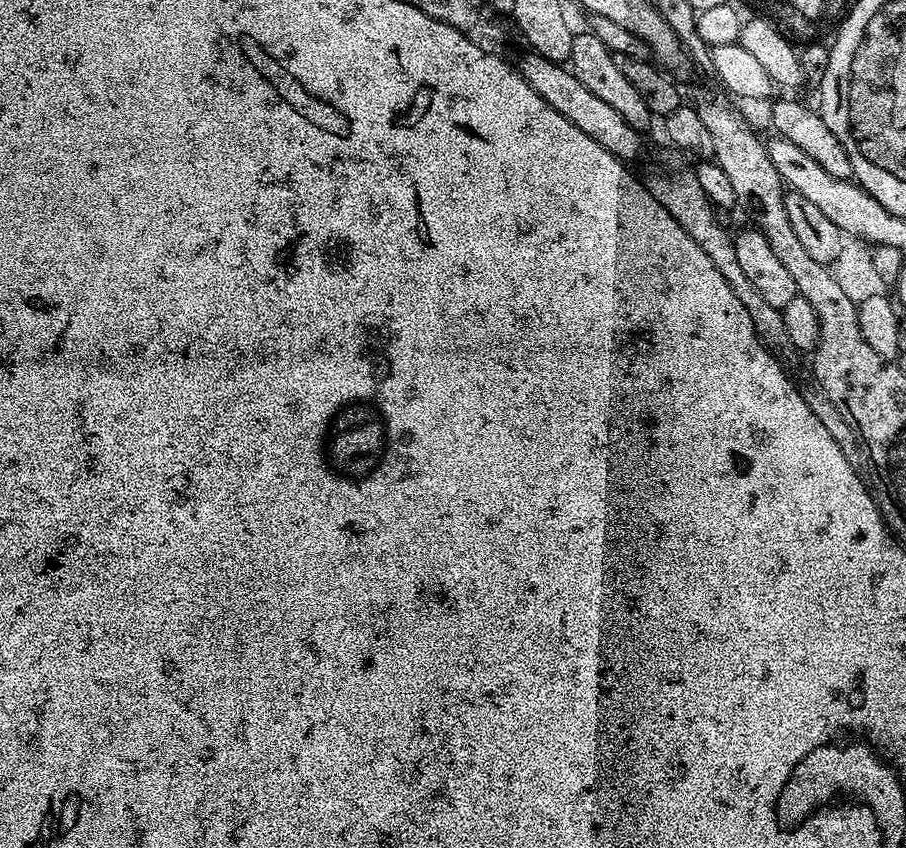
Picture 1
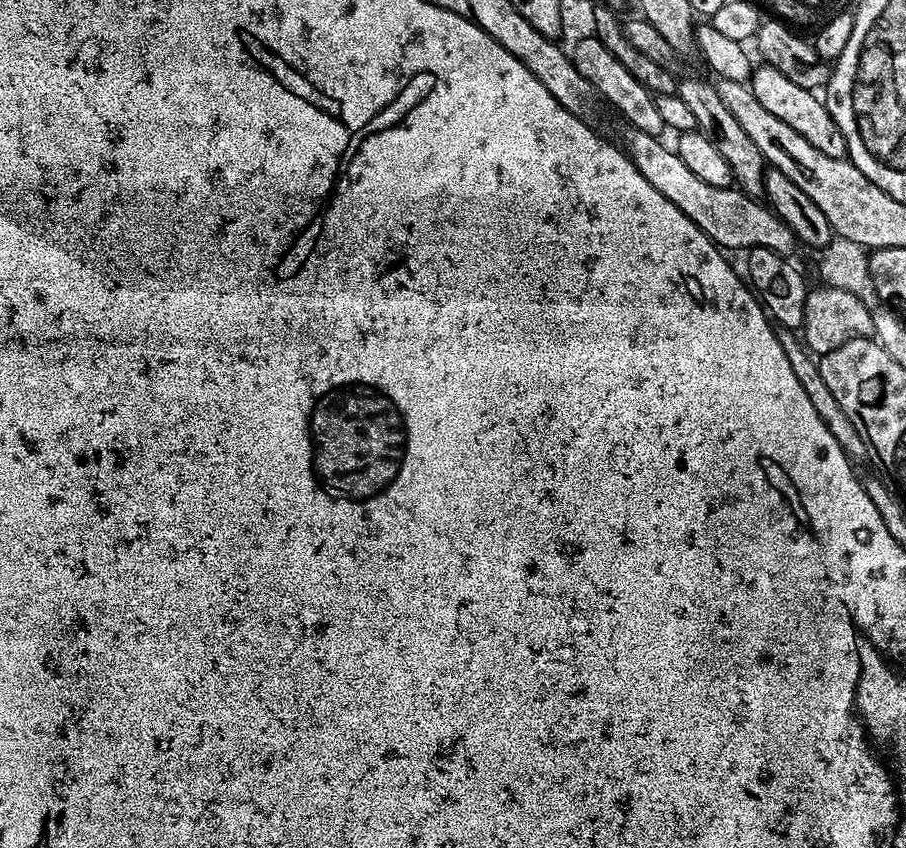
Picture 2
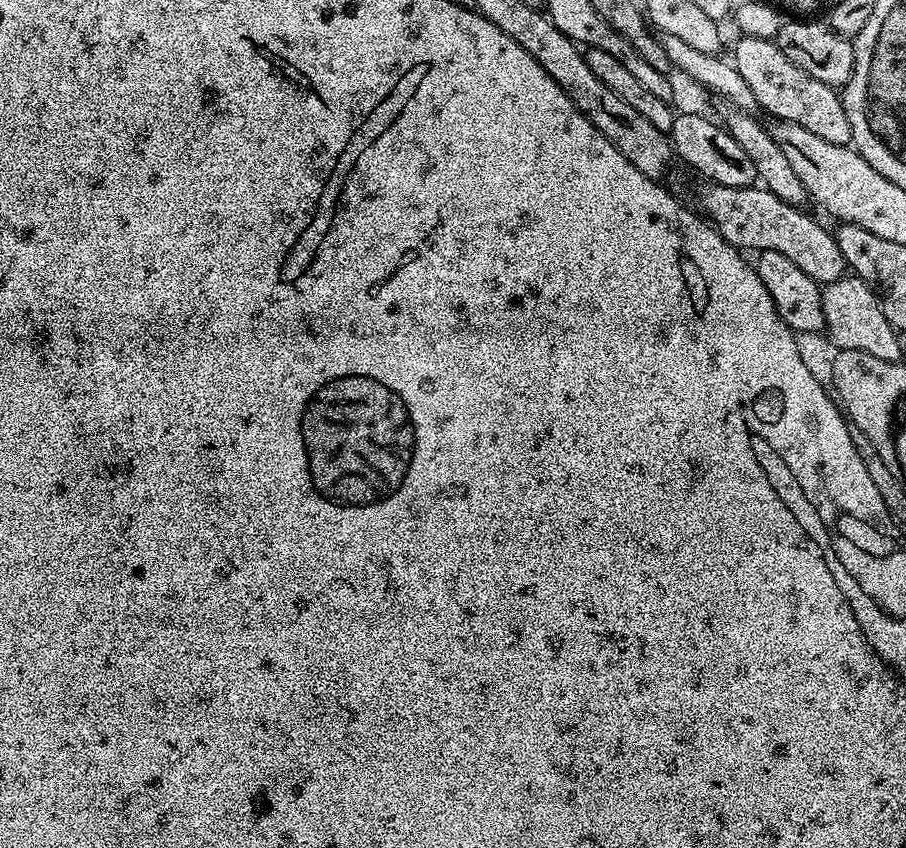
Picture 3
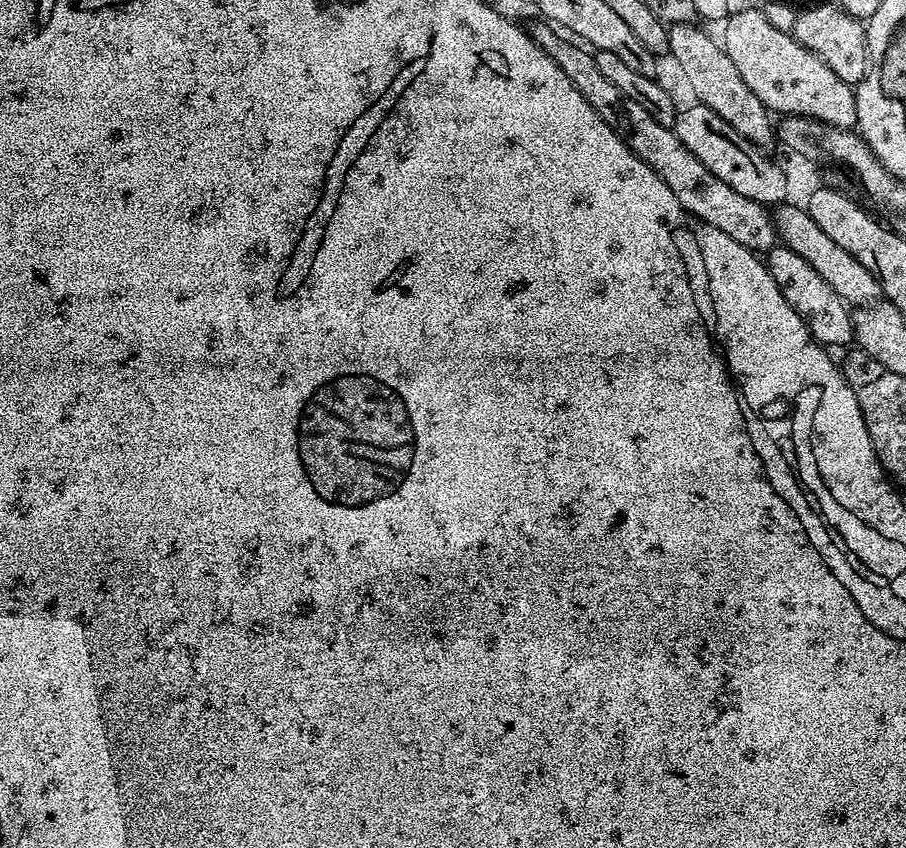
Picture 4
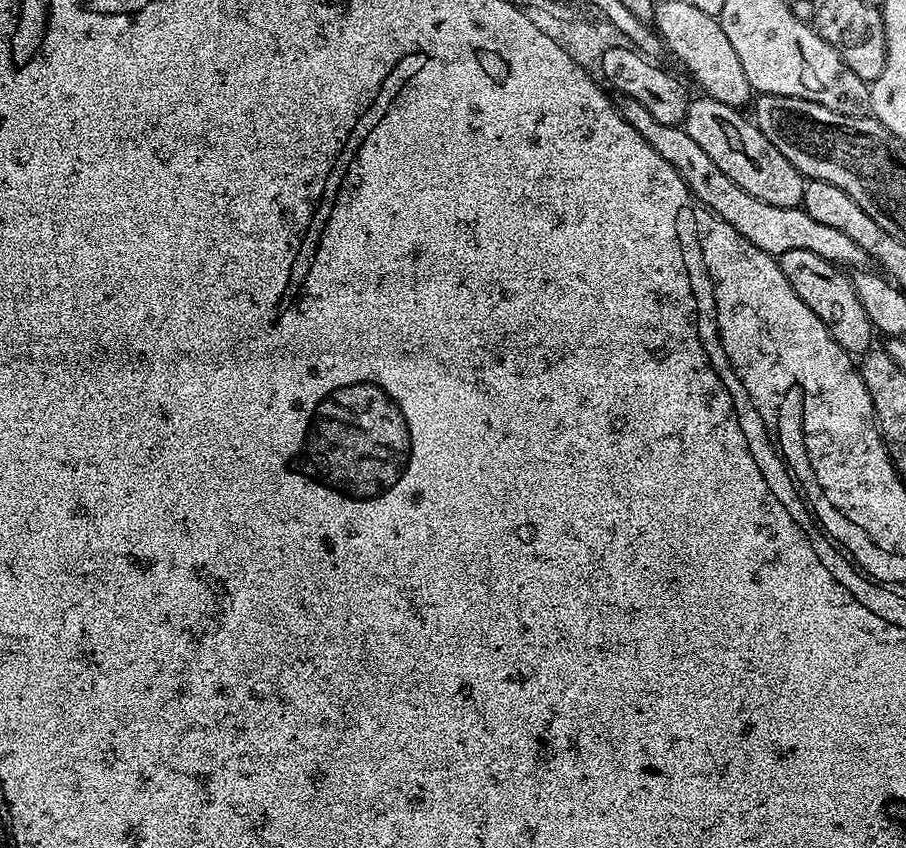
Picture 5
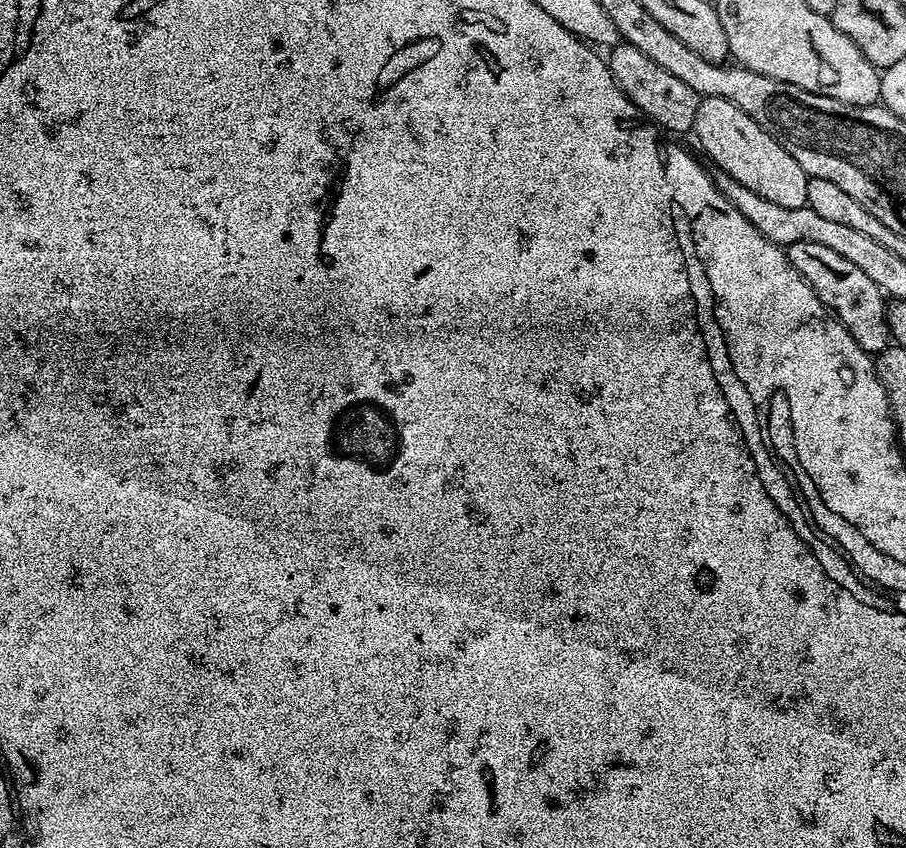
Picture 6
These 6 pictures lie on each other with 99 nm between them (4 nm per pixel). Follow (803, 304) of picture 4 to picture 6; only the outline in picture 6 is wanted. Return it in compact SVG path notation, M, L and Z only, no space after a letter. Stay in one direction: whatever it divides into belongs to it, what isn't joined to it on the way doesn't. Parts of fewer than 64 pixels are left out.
M794 242L787 245L786 251L794 270L810 282L814 294L818 294L824 307L844 325L863 352L875 354L890 347L886 297L859 266L819 242Z

